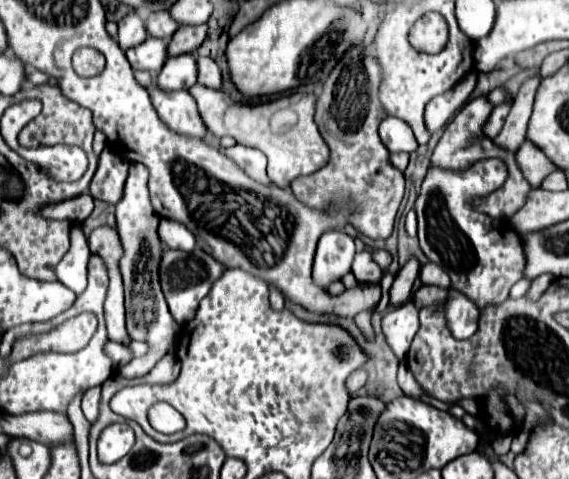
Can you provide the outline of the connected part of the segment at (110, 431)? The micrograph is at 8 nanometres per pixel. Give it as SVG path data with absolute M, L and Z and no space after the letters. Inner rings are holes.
M126 423L108 425L98 439L98 457L104 463L114 463L124 457L134 445L134 431Z

